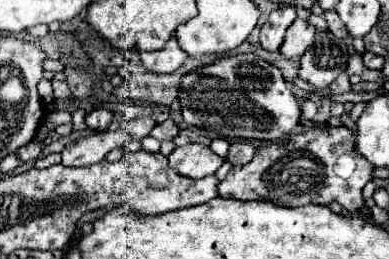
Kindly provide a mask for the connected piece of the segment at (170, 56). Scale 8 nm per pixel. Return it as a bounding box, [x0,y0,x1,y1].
[141,37,187,75]

